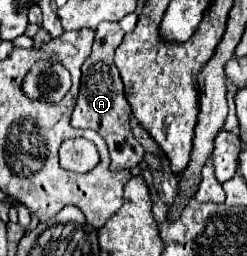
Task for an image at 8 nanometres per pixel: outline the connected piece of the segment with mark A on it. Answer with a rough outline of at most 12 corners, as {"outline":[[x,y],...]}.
{"outline":[[97,26],[83,64],[73,128],[107,142],[113,170],[135,168],[135,140],[113,54],[125,32]]}

